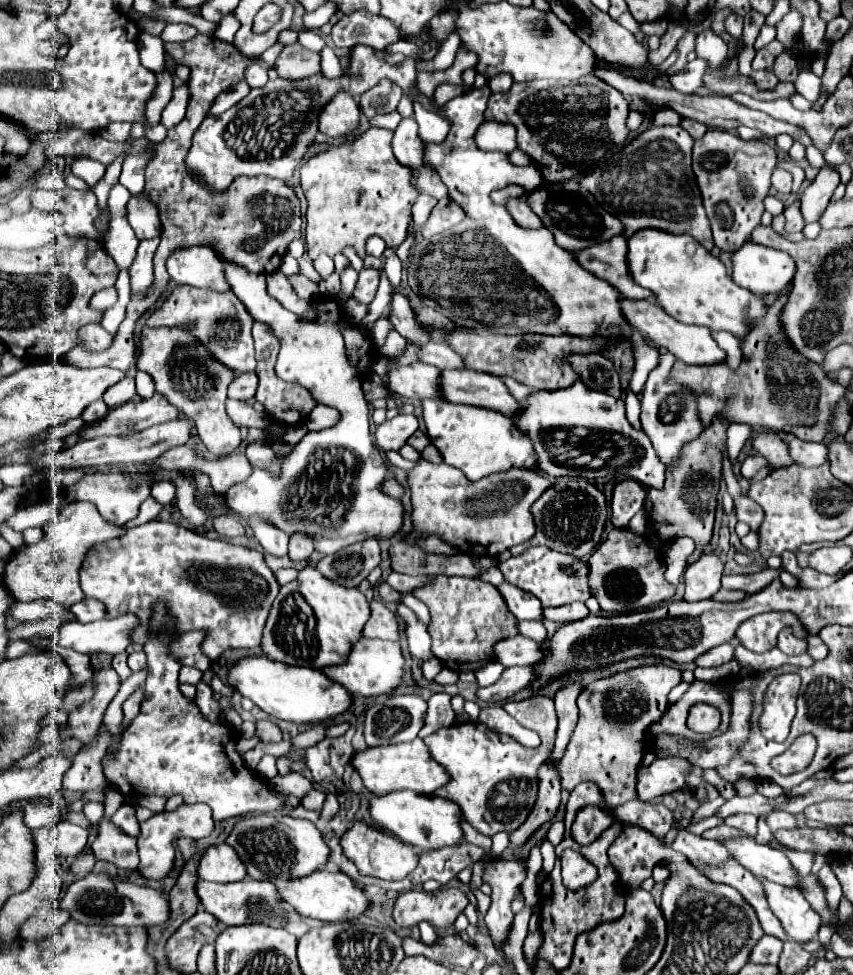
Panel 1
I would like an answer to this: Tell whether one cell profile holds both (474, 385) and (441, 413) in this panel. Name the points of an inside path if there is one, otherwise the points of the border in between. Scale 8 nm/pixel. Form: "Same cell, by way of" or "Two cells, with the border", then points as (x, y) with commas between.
Two cells, with the border (441, 400), (445, 403), (450, 404), (465, 404), (469, 407), (480, 407), (490, 409), (496, 412), (501, 412), (506, 416), (511, 416), (514, 418)

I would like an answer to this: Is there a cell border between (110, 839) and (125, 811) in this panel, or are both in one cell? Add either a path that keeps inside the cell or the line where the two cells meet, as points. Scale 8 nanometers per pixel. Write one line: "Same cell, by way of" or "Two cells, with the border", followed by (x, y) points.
Two cells, with the border (110, 819), (110, 822), (113, 824), (113, 827), (117, 827), (117, 829), (119, 831), (122, 831), (125, 835), (137, 839)

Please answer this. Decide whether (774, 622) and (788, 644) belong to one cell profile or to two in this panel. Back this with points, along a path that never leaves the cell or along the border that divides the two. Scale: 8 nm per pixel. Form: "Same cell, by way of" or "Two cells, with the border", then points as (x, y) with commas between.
Two cells, with the border (777, 647), (778, 636), (780, 635), (780, 632), (782, 632), (783, 629), (791, 629), (794, 631)

